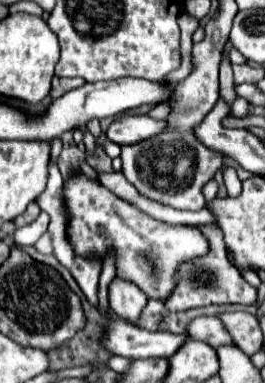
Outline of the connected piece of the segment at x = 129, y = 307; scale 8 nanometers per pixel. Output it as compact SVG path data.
M114 279L110 283L110 307L120 319L138 325L146 303L148 297L138 287L132 287L132 283L124 283L122 279Z

